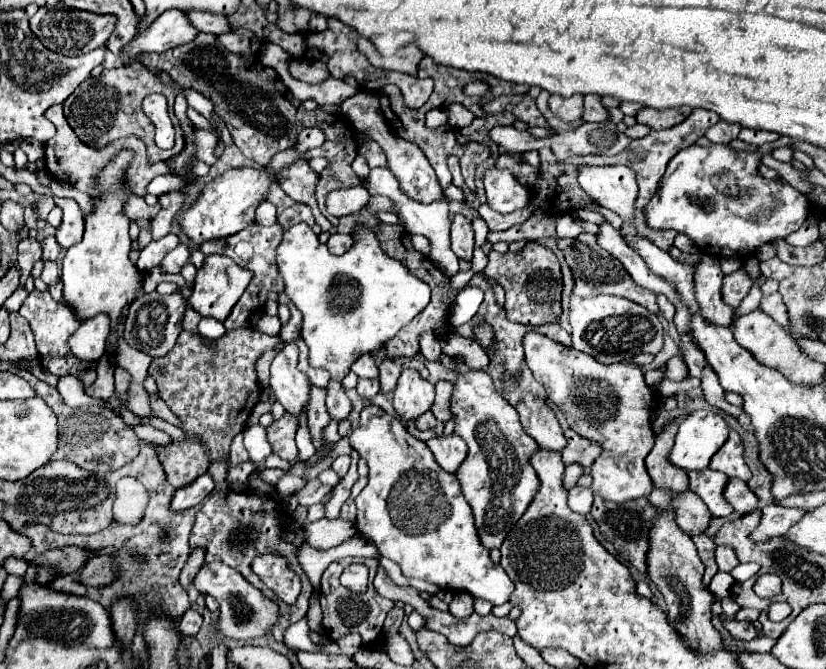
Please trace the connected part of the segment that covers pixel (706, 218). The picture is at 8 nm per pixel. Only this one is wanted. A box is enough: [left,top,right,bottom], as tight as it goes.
[647,136,809,259]

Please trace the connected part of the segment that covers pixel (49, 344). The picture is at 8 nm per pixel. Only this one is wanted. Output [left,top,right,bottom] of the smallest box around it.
[19,290,97,387]

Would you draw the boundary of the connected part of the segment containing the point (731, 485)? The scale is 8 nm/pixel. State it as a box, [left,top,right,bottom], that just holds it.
[725,479,759,515]

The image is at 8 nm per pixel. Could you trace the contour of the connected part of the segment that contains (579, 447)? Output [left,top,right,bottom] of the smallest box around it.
[563,429,603,469]

